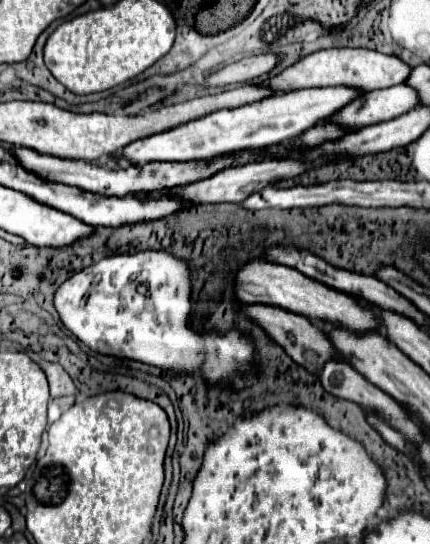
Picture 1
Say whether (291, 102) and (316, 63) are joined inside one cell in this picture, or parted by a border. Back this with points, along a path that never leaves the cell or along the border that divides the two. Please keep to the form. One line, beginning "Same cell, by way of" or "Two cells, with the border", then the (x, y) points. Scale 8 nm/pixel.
Two cells, with the border (275, 93), (285, 94), (290, 93), (291, 91), (298, 91), (301, 89), (322, 88), (324, 86), (350, 86), (353, 89), (362, 90), (362, 94)

